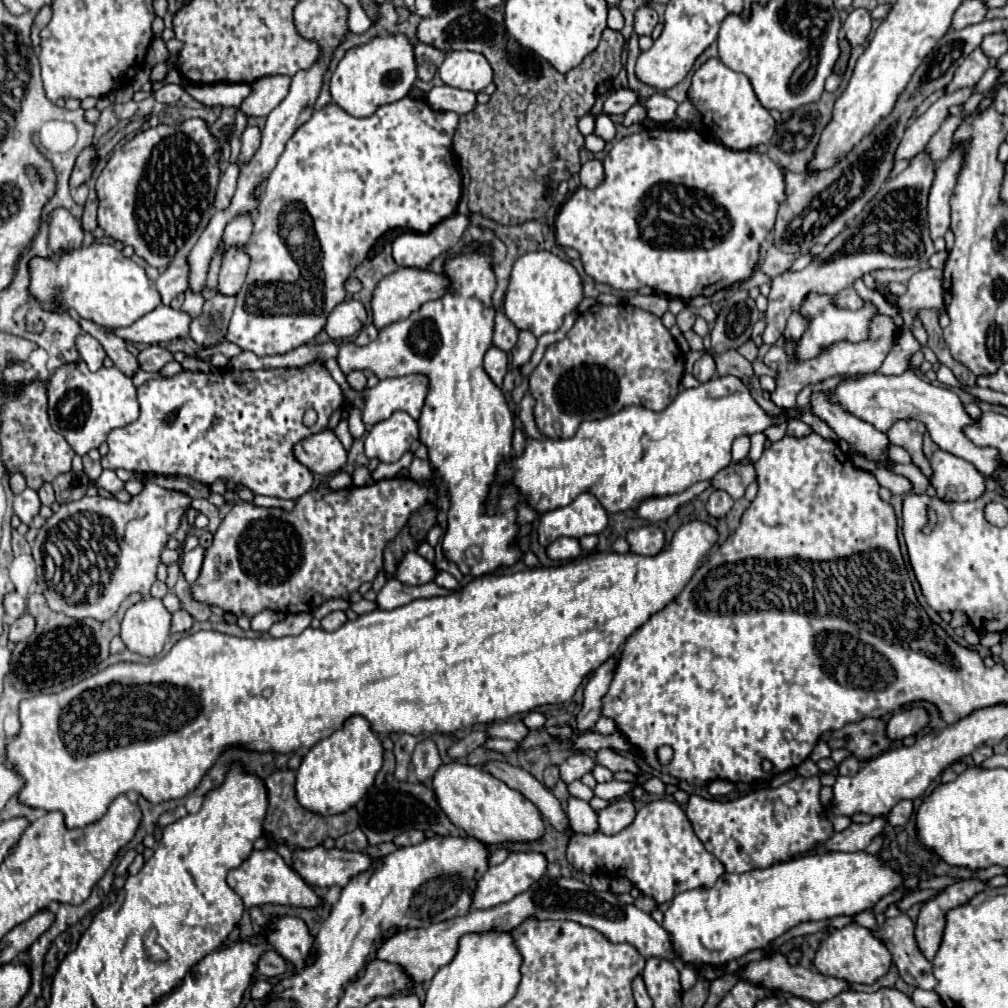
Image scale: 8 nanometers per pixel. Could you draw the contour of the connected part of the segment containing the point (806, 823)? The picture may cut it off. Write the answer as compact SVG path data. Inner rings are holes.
M796 777L778 789L760 789L746 793L734 801L704 799L700 795L690 795L686 815L694 825L694 831L702 845L724 865L726 873L746 873L758 867L770 867L780 861L788 861L788 855L804 855L808 847L816 847L834 835L832 821L824 815L820 803L820 779L818 777Z

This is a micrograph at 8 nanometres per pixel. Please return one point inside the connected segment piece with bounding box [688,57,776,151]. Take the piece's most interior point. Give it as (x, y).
(725, 98)

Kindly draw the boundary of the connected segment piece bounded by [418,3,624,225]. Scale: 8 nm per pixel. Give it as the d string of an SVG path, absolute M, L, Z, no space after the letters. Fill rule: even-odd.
M484 3L472 5L472 7L464 5L464 7L456 7L456 9L448 9L448 11L444 11L444 13L438 13L438 15L434 15L434 17L426 17L426 19L420 23L420 27L418 27L418 37L420 37L422 43L428 43L428 45L432 43L432 45L438 47L438 49L452 49L452 51L456 51L456 49L468 49L468 51L482 53L482 55L488 59L490 67L494 69L496 91L492 93L490 101L488 101L486 105L478 105L472 113L462 115L462 117L460 117L460 125L458 125L456 135L454 135L454 153L456 153L460 165L466 167L468 173L470 173L470 197L468 197L470 213L478 213L478 215L488 217L488 219L492 219L492 221L496 221L496 223L500 223L500 225L524 223L524 221L532 221L532 219L542 217L542 215L550 209L550 205L552 205L552 201L554 201L558 183L560 183L560 181L568 181L574 173L580 171L580 157L578 157L578 153L580 153L580 149L582 149L584 137L580 135L580 131L578 131L576 125L578 125L578 119L592 109L592 105L594 105L594 101L596 101L596 87L598 87L598 83L602 83L602 81L608 79L608 77L614 77L614 75L622 69L622 49L624 49L624 37L622 37L622 33L612 31L612 29L606 29L606 37L600 39L600 45L596 47L596 51L592 51L592 55L588 55L588 57L580 63L580 67L574 67L574 69L568 71L566 75L558 73L546 59L540 59L534 51L528 51L526 47L520 47L520 45L516 43L516 39L512 39L512 35L508 35L506 27L504 27L504 13L498 11L498 9L494 9L494 7L488 7L488 5L484 5Z

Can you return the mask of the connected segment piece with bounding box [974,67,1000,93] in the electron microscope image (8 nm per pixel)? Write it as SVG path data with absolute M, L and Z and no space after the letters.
M990 67L990 69L982 75L982 79L974 85L974 93L984 93L984 91L988 91L988 89L994 85L994 81L996 81L998 75L1000 75L1000 71L998 71L996 67Z

